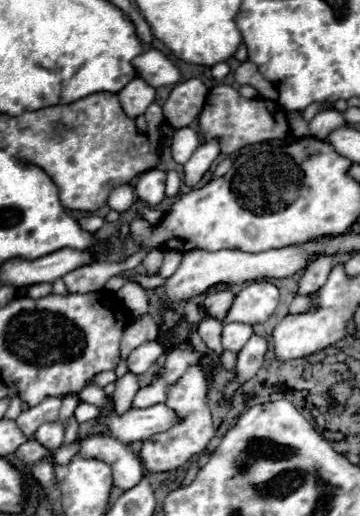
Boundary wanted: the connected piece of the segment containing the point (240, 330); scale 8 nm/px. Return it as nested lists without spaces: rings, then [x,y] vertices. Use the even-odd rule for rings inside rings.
[[[228,323],[224,327],[224,331],[222,331],[222,345],[224,345],[224,349],[230,349],[230,351],[238,353],[252,335],[254,335],[252,325],[246,325],[246,323]]]

